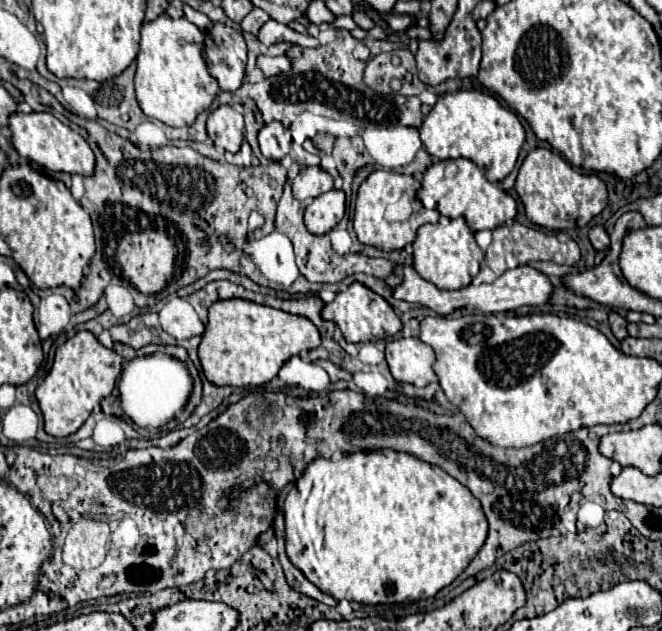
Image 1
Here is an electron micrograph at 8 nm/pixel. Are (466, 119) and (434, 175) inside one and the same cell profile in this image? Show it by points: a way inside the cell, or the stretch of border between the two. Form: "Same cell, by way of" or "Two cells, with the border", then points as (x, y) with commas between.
Two cells, with the border (434, 161), (467, 158), (467, 160), (477, 164), (489, 182), (499, 185)

